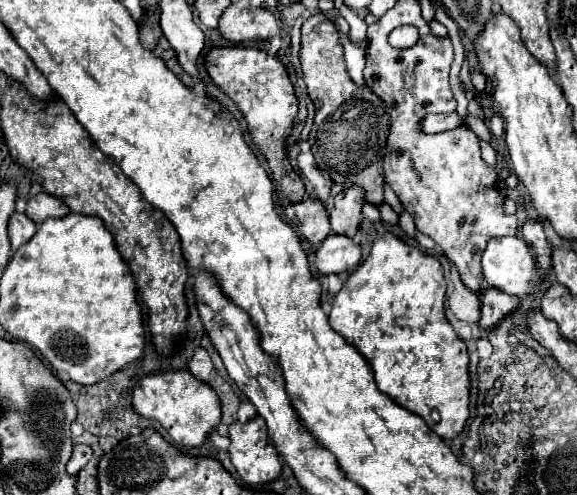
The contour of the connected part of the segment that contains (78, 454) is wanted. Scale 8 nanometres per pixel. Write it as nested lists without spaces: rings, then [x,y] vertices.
[[[75,445],[75,447],[73,447],[73,455],[71,455],[69,463],[67,463],[67,473],[69,473],[69,475],[77,475],[79,469],[81,469],[85,463],[89,463],[91,457],[93,457],[93,451],[91,451],[87,445]]]

